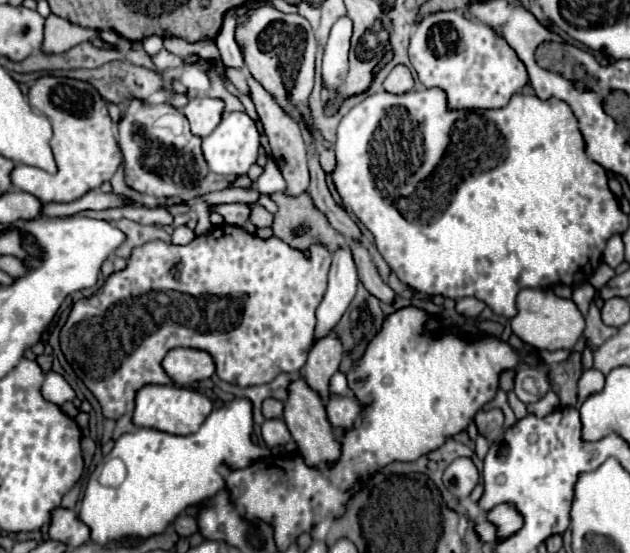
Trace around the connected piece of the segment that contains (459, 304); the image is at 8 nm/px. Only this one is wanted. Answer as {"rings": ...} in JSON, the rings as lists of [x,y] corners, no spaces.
{"rings":[[[464,297],[464,299],[456,301],[456,311],[464,317],[478,317],[484,307],[486,305],[480,299],[474,299],[474,297]]]}

